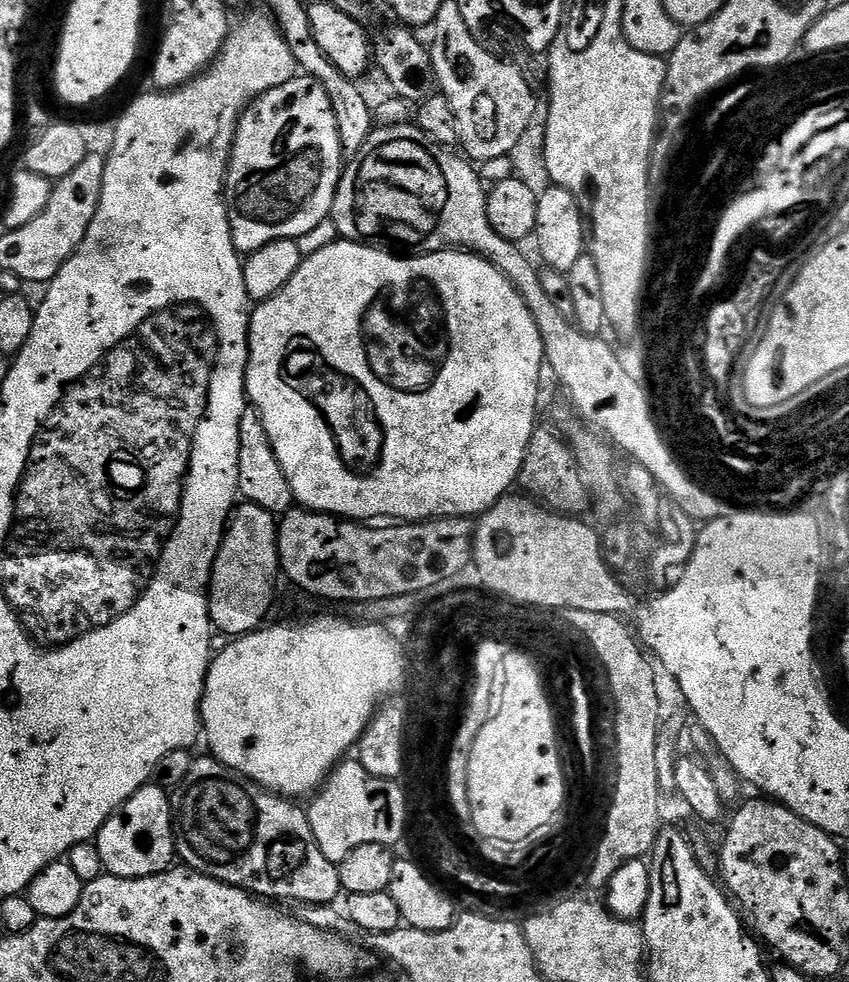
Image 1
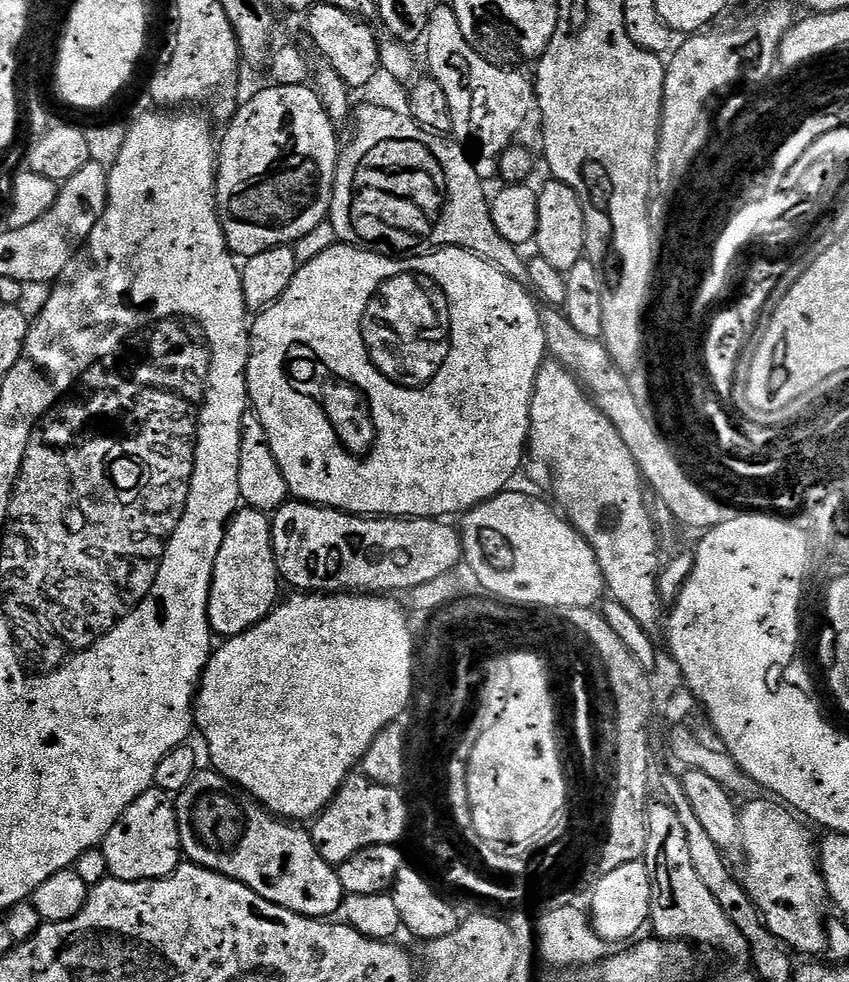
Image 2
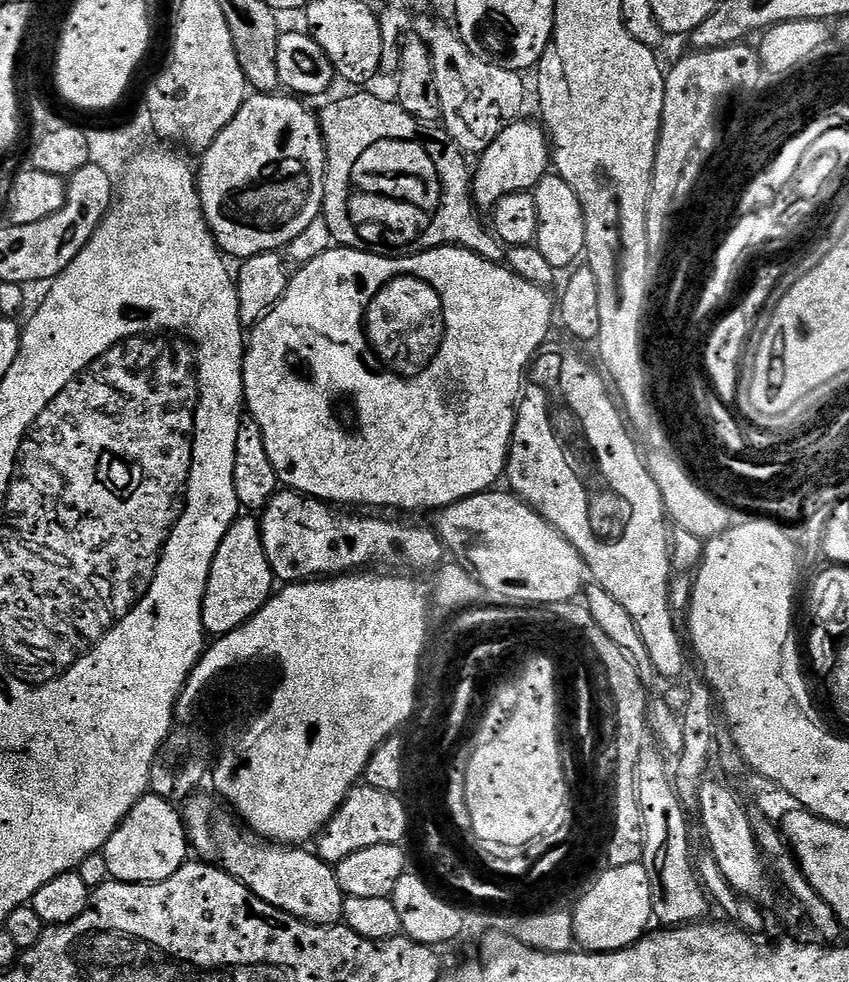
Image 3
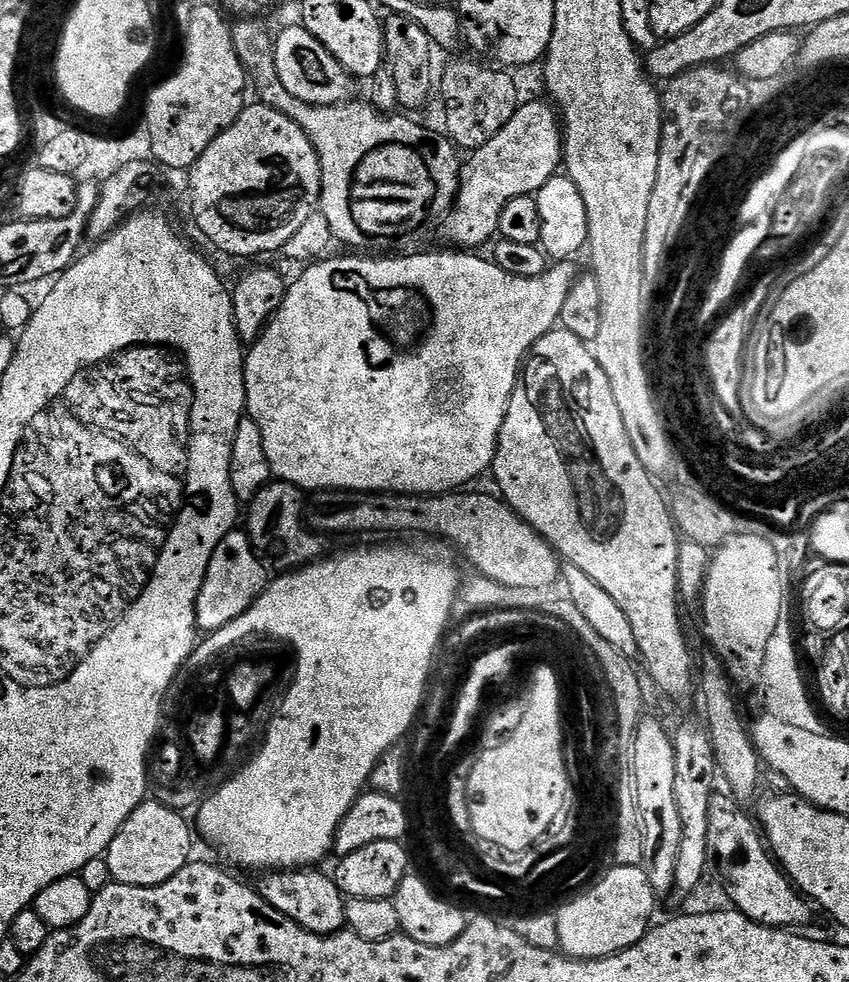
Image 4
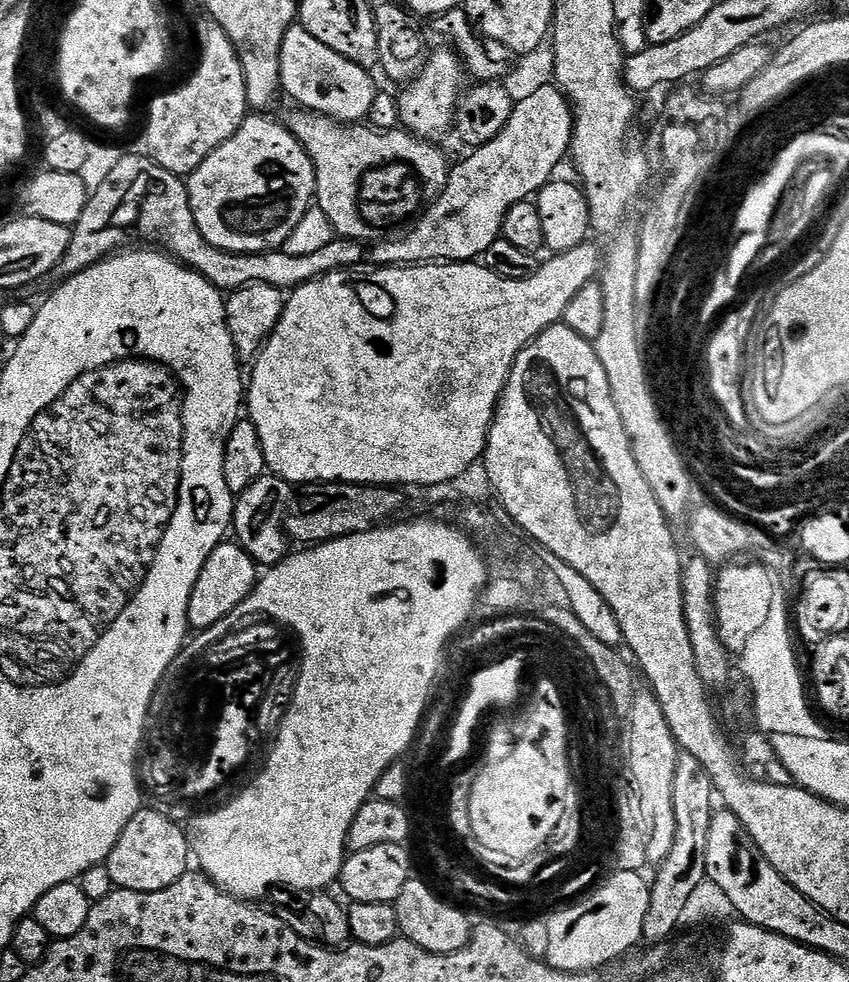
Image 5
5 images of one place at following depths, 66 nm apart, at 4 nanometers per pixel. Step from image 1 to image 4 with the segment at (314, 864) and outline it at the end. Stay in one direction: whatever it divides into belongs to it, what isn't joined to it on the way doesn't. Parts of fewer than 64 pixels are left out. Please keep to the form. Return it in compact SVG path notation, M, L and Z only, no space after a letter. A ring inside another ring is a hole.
M272 870L261 884L258 891L263 900L270 902L274 910L286 914L298 926L307 932L319 936L332 936L335 932L345 931L346 928L346 899L340 887L336 885L331 875L323 876L320 870Z

